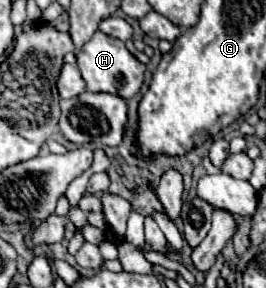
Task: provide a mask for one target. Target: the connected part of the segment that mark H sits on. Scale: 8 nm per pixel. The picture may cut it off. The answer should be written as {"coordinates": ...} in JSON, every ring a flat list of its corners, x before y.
{"coordinates":[[95,31,93,37,83,47,77,49,75,57,77,57,77,67,81,71,81,77,85,79,87,91,93,91,93,93,105,91,105,93,115,93,115,95,129,99,135,93,139,93,139,89,143,85,145,65,139,63,129,53,129,49,125,47,125,43,121,39,105,35,103,31]]}

